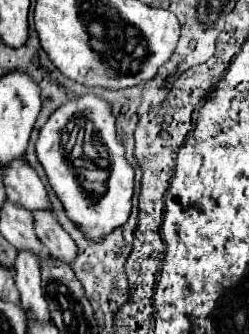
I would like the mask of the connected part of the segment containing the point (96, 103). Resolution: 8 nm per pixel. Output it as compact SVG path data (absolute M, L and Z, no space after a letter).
M86 94L60 106L40 130L36 154L48 174L48 182L62 200L66 214L86 232L100 240L116 226L122 226L132 208L134 170L116 140L114 116L110 106L94 94Z

